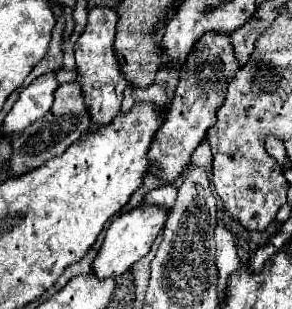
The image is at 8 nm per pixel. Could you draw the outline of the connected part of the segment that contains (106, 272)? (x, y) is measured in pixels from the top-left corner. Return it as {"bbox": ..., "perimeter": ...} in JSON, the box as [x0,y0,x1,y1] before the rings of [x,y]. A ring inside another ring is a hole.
{"bbox":[93,205,169,279],"perimeter":[[[139,205],[131,211],[121,213],[107,229],[103,247],[99,249],[99,255],[93,261],[93,273],[101,279],[119,277],[119,275],[127,273],[135,261],[143,259],[149,253],[155,237],[159,235],[159,231],[163,229],[163,225],[167,221],[167,213],[169,213],[167,207],[161,207],[161,205]]]}

